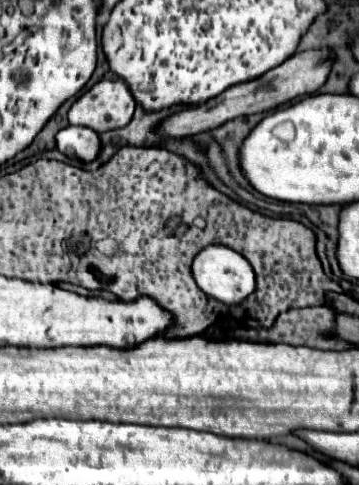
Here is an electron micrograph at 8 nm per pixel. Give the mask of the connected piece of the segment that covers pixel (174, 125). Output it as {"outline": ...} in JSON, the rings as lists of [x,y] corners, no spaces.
{"outline":[[[329,48],[297,52],[291,58],[287,58],[281,66],[277,66],[277,68],[269,70],[267,74],[263,74],[261,78],[257,78],[253,82],[231,86],[227,92],[219,94],[217,98],[211,98],[205,104],[193,106],[193,108],[183,110],[183,112],[177,112],[175,116],[167,118],[159,126],[159,132],[167,134],[167,136],[193,136],[193,134],[199,134],[199,132],[219,128],[219,126],[223,126],[225,122],[229,122],[233,118],[249,116],[249,114],[257,114],[257,112],[267,112],[271,108],[277,108],[285,102],[297,98],[297,96],[313,94],[327,82],[327,76],[331,72],[333,62],[335,62],[335,54]]]}

